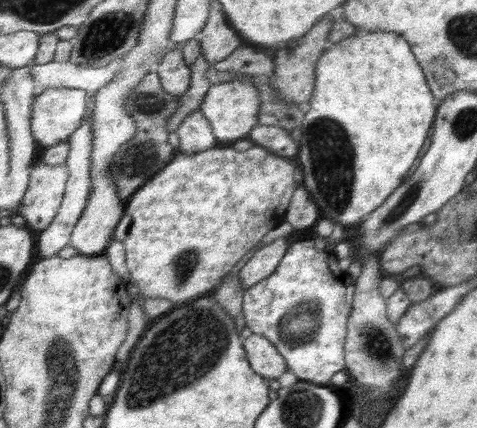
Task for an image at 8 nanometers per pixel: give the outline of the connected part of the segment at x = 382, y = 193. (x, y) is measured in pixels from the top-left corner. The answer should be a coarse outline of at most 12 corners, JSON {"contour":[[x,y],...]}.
{"contour":[[403,37],[323,51],[299,127],[320,217],[408,180],[437,103]]}

